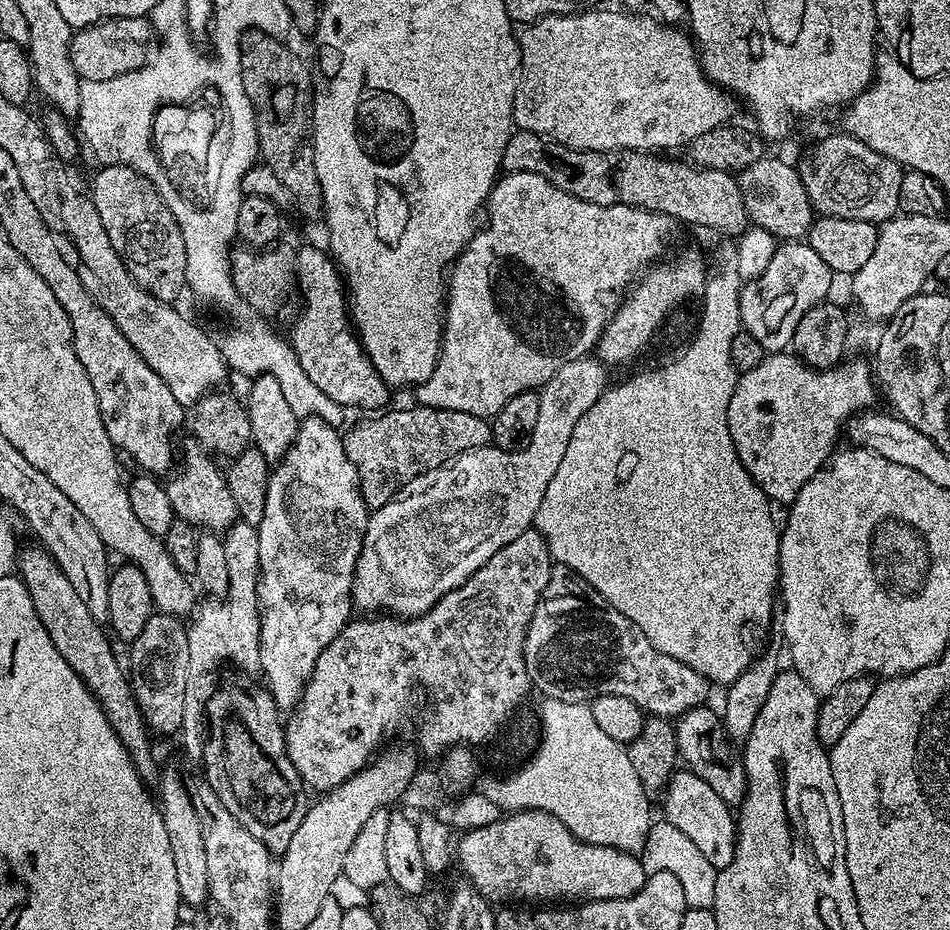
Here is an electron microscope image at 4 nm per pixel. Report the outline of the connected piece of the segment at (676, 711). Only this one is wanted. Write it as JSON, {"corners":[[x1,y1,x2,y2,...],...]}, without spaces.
{"corners":[[560,574,553,575,553,578,550,583,546,586,546,590,544,591,544,595,540,597,540,604,536,607,536,613,532,615,532,621,528,623,528,637,524,640,524,661,526,662,526,670,528,671,528,677,532,680,533,689,538,693,541,692,541,697,550,699,550,700,561,700,562,702,566,702,567,704,584,704,585,702,591,702,596,699,598,696,617,696,618,698,630,698,630,702,634,702,639,706,645,714,649,717,651,716,659,716,665,718,678,718,682,714,686,714,690,711,691,708,701,707,705,703,704,700,708,696,708,688,710,689,710,681,705,678,702,674,698,674,696,670,691,668,690,666,686,666,682,662,678,662,678,658,670,658,670,654,662,654,661,652,653,646,650,642,650,638,646,638,646,634,642,634,642,630,638,630,638,626,634,626,634,622,630,622,630,618,626,618,626,614,622,614,618,610,614,610,610,605,606,602,606,598,602,598,602,594,598,594,598,590,596,588,591,588,590,585,585,580,580,579,579,576,575,574,563,574,564,576,560,576]]}

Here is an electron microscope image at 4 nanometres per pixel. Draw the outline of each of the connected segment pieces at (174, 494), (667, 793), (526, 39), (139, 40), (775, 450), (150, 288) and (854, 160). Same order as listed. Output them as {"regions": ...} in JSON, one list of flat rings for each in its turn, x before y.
{"regions":[[[188,438,182,452,180,472,176,473,168,482,165,489,173,506,175,517,187,523,202,527,214,534,226,533,239,519,239,514,232,498,232,492,225,479,225,473,215,465,215,459,194,438]],[[676,770,672,773,667,787,662,793,664,799,663,819,682,830,686,837,690,838,702,854,711,862,717,870,730,866,730,862,736,856,736,834,738,820,733,809,698,774,687,770]],[[577,10,575,12,566,12,563,14,557,14,555,16,544,16,540,20,534,20,531,24,527,25,521,31,518,36,518,43,520,46,520,71,516,77,516,93,514,94,514,102,512,103,512,118,515,127,521,132,533,132,539,136,543,136,545,140,552,144,561,144,567,148,576,148,580,152,618,152,622,148,631,148,634,152,647,152,649,154,655,153,657,150,668,150,664,148,680,148,692,144,694,138,698,138,702,134,706,134,710,130,727,125,728,120,736,112,737,101,734,99,733,93,723,89,718,84,713,84,708,79,708,75,704,72,704,67,700,64,700,58,698,55,698,49,689,33,687,31,679,32,676,26,673,26,668,22,661,22,655,15,649,14,649,16,640,16,644,14,629,14,627,11,619,10,620,12,584,12,585,10]],[[142,16,103,20,88,28,81,28,73,35,70,58,81,80,106,82,115,76,143,68,149,59,148,43,154,40,151,19]],[[785,350,765,355,754,370,739,373,728,407,730,438,734,438,742,466,746,466,750,478,754,478,773,505,792,505,794,498,798,498,798,490,802,490,808,479,828,463,837,447,836,439,842,436,842,429,848,421,875,405,872,403,878,397,878,385,873,369,869,365,867,368,860,360,850,360,837,364,835,368,821,370]],[[108,164,101,168,104,169,95,176,93,184,90,184,90,195,95,203,95,209,98,210,98,218,102,219,102,226,110,237,110,246,118,250,120,259,138,286,142,286,154,298,176,302,187,287,186,246,172,209,166,206,165,200,149,180,127,164]],[[839,135,818,141,798,163,802,186,806,186,813,209,826,216,841,216,877,226,891,220,900,206,901,165,870,150,858,138]]]}

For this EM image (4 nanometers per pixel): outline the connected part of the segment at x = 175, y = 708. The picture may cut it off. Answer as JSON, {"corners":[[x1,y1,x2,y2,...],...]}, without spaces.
{"corners":[[153,614,150,622,146,622,146,630,131,641,132,668,130,664,130,683,132,695,144,715,144,723,153,733,161,732,164,736,172,736,181,731,186,714,186,682,190,682,190,646,188,645,188,629,177,617]]}

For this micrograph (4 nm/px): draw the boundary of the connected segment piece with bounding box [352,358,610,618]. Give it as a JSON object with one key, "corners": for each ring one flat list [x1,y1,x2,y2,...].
{"corners":[[581,358,566,362,566,366,562,366,548,379,546,391,540,397,538,426,534,426,534,438,530,442,530,446,526,446,517,452,507,452,495,446,466,450,448,461,441,468,429,468,423,476,416,477,410,490,397,496,395,500,386,502,382,507,375,509,368,517,368,526,364,535,364,548,360,551,360,557,356,563,356,574,352,582,353,605,359,611,361,608,364,611,361,613,364,614,381,612,391,614,397,618,422,616,431,610,446,594,450,594,450,590,463,586,485,562,490,558,494,558,494,554,498,554,498,550,502,550,502,546,514,542,514,538,518,538,523,532,529,531,533,527,538,514,538,506,544,504,546,486,550,486,550,478,554,478,554,474,558,474,558,466,562,466,562,457,566,454,566,446,570,446,570,434,574,434,574,426,578,426,578,418,582,418,582,414,586,414,586,410,590,410,590,406,594,406,594,402,598,402,609,387,608,372,609,369,595,358]]}

